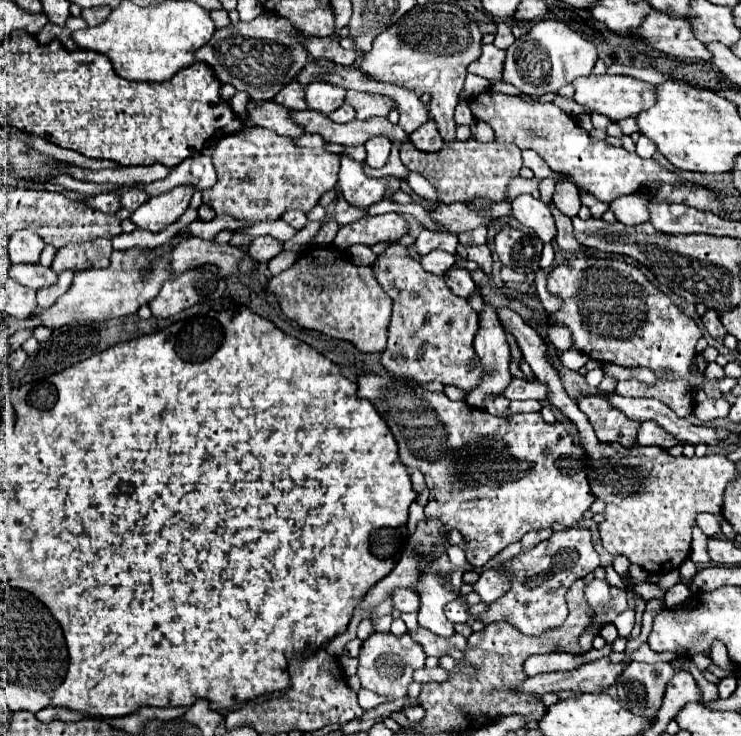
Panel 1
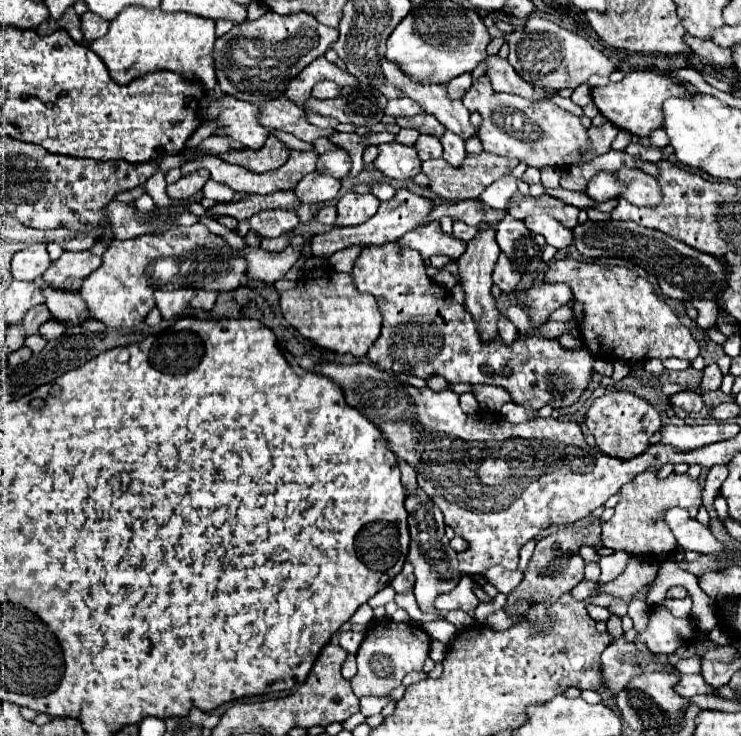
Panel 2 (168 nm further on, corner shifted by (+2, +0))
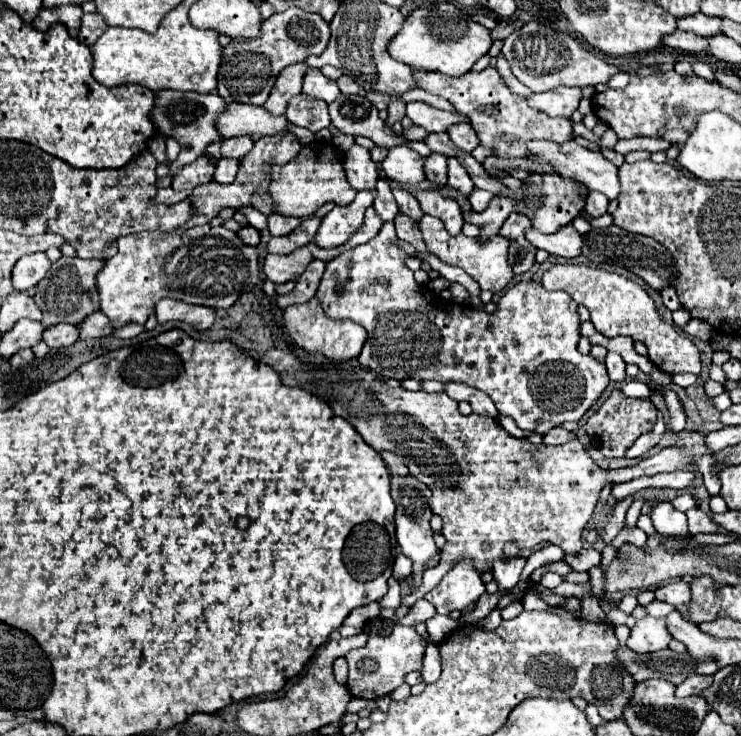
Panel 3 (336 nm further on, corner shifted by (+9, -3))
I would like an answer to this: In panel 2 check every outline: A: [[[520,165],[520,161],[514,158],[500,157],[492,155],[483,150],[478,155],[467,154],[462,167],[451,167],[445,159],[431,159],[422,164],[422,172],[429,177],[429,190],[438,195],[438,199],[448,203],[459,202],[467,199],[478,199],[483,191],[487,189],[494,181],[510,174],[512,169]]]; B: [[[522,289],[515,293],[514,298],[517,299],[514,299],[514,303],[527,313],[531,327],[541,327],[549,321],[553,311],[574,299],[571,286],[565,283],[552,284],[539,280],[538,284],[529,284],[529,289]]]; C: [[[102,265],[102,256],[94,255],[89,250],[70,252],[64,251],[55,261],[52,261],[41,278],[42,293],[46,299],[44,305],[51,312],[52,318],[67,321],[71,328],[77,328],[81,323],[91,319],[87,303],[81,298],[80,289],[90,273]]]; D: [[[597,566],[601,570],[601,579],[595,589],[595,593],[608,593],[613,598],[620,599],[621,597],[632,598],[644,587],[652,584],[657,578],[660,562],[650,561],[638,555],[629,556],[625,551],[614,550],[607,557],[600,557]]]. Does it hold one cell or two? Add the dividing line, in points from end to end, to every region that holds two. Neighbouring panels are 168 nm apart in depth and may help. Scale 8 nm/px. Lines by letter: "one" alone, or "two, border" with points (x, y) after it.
A: one
B: one
C: two, border (43, 284), (55, 289), (79, 292)
D: two, border (630, 556), (622, 571), (615, 578), (598, 584)

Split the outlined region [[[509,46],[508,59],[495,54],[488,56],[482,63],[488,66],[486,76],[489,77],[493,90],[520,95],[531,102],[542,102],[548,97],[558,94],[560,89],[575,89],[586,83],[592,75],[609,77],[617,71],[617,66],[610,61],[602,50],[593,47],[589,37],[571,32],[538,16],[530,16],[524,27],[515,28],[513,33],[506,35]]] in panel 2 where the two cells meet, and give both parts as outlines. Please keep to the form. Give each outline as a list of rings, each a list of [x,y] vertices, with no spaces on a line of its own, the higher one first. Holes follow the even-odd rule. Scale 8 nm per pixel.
[[[530,16],[524,27],[515,28],[513,33],[506,35],[506,43],[509,46],[509,64],[522,79],[532,85],[547,88],[575,89],[581,83],[586,83],[592,75],[604,75],[609,77],[617,71],[617,66],[610,61],[602,50],[593,47],[589,37],[571,32],[566,28],[557,25],[538,16]]]
[[[495,54],[494,56],[486,57],[482,63],[488,66],[486,76],[489,77],[494,91],[520,95],[523,99],[528,99],[531,102],[542,102],[542,100],[558,94],[556,88],[527,83],[517,74],[507,58],[502,59]]]

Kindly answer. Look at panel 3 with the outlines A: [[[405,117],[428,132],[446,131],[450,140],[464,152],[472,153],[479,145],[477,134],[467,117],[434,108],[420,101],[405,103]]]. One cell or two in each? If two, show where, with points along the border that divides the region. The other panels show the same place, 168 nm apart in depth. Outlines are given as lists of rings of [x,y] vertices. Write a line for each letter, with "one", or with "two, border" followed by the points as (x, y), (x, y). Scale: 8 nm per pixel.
A: two, border (468, 123), (462, 120), (449, 125), (444, 130)

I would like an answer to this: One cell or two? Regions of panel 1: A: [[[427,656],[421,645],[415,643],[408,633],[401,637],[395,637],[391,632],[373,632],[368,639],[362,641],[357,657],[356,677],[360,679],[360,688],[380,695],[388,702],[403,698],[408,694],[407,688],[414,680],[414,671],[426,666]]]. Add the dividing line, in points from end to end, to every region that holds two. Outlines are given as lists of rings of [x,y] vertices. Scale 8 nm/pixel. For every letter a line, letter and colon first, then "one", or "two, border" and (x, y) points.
A: one

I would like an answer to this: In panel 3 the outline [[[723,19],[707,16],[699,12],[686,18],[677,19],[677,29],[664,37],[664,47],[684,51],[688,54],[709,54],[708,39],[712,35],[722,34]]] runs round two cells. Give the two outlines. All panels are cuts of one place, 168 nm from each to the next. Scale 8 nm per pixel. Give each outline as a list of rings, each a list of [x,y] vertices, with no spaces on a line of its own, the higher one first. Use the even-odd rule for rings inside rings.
[[[701,11],[699,14],[677,19],[677,29],[710,39],[712,35],[722,34],[721,23],[723,19],[707,16]]]
[[[676,29],[673,34],[667,34],[667,37],[664,37],[663,45],[692,55],[709,54],[708,39],[680,29]]]

